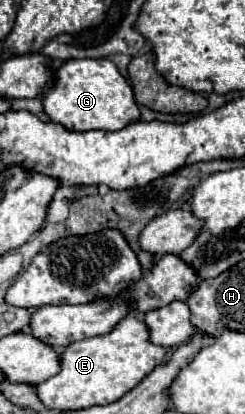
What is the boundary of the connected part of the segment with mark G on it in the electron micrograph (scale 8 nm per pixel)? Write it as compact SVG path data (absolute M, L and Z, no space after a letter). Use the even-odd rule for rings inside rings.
M109 58L67 60L57 72L55 82L43 96L45 114L51 122L59 122L67 130L121 130L141 118L133 98L131 84L121 76Z

